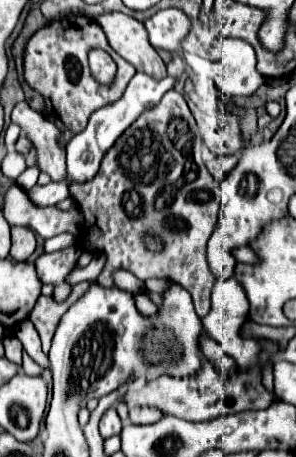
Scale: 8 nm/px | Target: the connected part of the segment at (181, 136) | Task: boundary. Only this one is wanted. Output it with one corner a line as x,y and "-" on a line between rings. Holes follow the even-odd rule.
171,91
165,93
159,105
155,105
151,111
145,111
107,151
103,157
103,163
99,167
99,173
95,179
89,179
87,183
69,183
71,197
77,201
79,211
85,217
83,233
81,233
81,245
93,253
105,253
107,261
101,271
101,275
95,279
101,287
115,287
113,273
117,269
131,271
137,279
147,281
153,277
159,279
171,279
185,287
193,295
195,311
199,317
205,317
211,309
211,291
217,283
217,279
211,275
211,267
207,263
207,239
211,237
211,231
215,229
219,207
221,207
221,195
219,195
219,183
209,175
209,169
203,163
201,157
201,143
199,143
199,129
197,123
183,99
183,95
-
153,229
163,241
165,249
161,253
151,253
143,247
141,235
143,231

